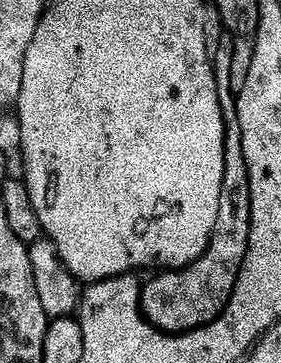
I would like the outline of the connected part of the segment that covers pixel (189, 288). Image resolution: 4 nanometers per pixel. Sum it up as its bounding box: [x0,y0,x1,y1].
[142,40,252,335]

